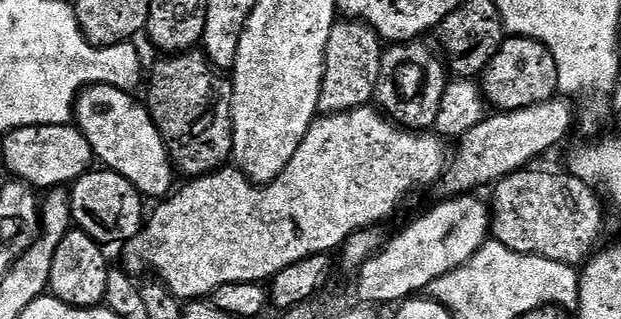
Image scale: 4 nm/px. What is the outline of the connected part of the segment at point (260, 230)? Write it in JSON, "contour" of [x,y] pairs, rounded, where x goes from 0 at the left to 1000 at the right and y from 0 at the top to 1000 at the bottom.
{"contour":[[[589,332],[572,339],[564,351],[531,354],[515,361],[501,386],[501,404],[491,420],[485,458],[472,483],[472,495],[462,514],[462,530],[436,577],[411,577],[395,542],[386,539],[377,520],[361,520],[333,552],[317,552],[300,567],[301,580],[280,608],[271,611],[261,630],[262,639],[250,668],[242,668],[240,687],[229,721],[213,752],[203,755],[196,781],[198,803],[205,812],[203,837],[213,856],[224,859],[229,840],[245,840],[258,865],[261,887],[290,947],[306,947],[322,934],[333,934],[351,918],[356,897],[375,884],[395,884],[407,890],[412,884],[435,881],[459,834],[472,834],[472,821],[485,821],[494,803],[510,803],[531,793],[531,777],[544,781],[559,762],[559,749],[572,727],[581,727],[588,715],[615,705],[615,690],[623,690],[649,639],[649,624],[660,608],[667,589],[688,589],[692,577],[705,580],[713,561],[715,539],[723,524],[723,464],[713,451],[715,442],[705,423],[688,408],[657,408],[625,370],[609,335]]]}

